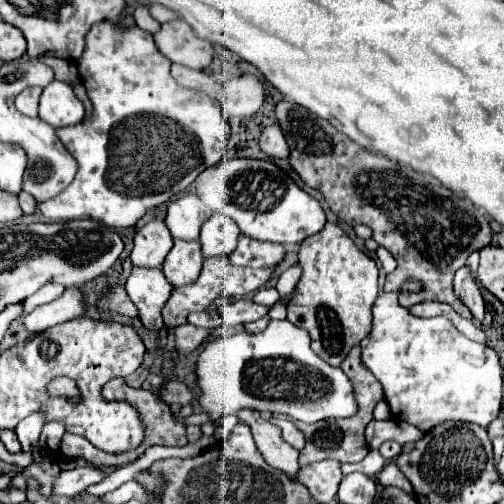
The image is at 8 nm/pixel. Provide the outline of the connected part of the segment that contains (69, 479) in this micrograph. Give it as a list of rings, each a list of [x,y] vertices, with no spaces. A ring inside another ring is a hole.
[[[94,465],[76,467],[76,469],[70,469],[70,471],[62,471],[60,477],[54,483],[52,495],[58,495],[58,497],[74,497],[74,495],[80,495],[88,485],[100,483],[104,479],[106,479],[106,473],[102,473]]]

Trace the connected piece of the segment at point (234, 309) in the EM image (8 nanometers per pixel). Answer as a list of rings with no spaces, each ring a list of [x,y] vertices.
[[[238,299],[238,301],[220,309],[220,315],[228,327],[244,327],[246,323],[258,321],[266,313],[268,313],[268,307],[256,305],[250,299]]]

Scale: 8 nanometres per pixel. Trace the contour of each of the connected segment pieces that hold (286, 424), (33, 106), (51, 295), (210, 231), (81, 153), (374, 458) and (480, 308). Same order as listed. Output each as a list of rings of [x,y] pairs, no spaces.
[[[280,419],[280,421],[274,421],[274,425],[280,427],[282,439],[284,439],[286,443],[290,443],[290,445],[296,447],[296,449],[302,449],[302,447],[304,447],[304,433],[302,433],[292,421]]]
[[[28,87],[24,89],[18,99],[18,111],[26,117],[38,117],[38,99],[40,99],[42,87]]]
[[[46,285],[46,287],[38,289],[38,293],[34,293],[34,295],[30,295],[28,299],[22,301],[24,313],[22,313],[20,317],[26,317],[26,313],[30,313],[34,307],[38,307],[38,305],[42,305],[42,303],[50,303],[50,301],[58,299],[58,297],[62,295],[62,291],[64,291],[64,289],[62,289],[60,285]]]
[[[214,213],[200,229],[200,243],[202,243],[202,255],[232,255],[236,249],[240,231],[234,219],[230,219],[224,213]]]
[[[116,21],[96,23],[90,35],[86,35],[86,51],[76,65],[86,95],[92,101],[92,115],[78,125],[58,129],[58,137],[62,137],[64,147],[78,163],[78,171],[70,187],[40,205],[48,221],[66,223],[74,219],[94,219],[114,229],[132,227],[148,209],[166,203],[176,193],[184,191],[204,169],[226,157],[230,125],[226,123],[222,105],[206,93],[178,85],[170,75],[170,61],[158,53],[150,33],[138,27],[122,29]]]
[[[370,449],[368,455],[360,461],[360,463],[348,463],[341,466],[342,473],[348,475],[348,473],[354,473],[354,471],[360,471],[368,477],[374,477],[382,471],[382,467],[386,465],[386,459],[378,453],[378,450]]]
[[[464,267],[456,271],[456,277],[454,277],[454,293],[470,309],[470,313],[474,315],[474,319],[478,323],[482,323],[482,319],[484,319],[484,299],[480,295],[478,285],[470,279],[470,275],[468,275],[468,271]]]

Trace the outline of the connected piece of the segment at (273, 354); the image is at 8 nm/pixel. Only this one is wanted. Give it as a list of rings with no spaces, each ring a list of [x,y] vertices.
[[[288,319],[270,321],[258,335],[238,331],[214,339],[200,353],[196,373],[202,389],[198,401],[214,421],[234,415],[242,407],[282,413],[304,423],[350,417],[358,409],[352,383],[342,369],[324,363],[310,349],[308,333],[292,325]]]

